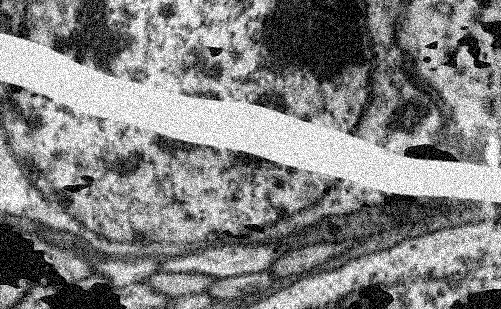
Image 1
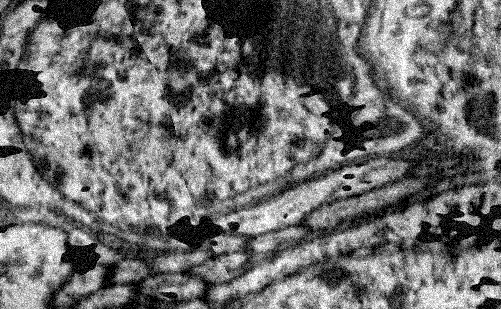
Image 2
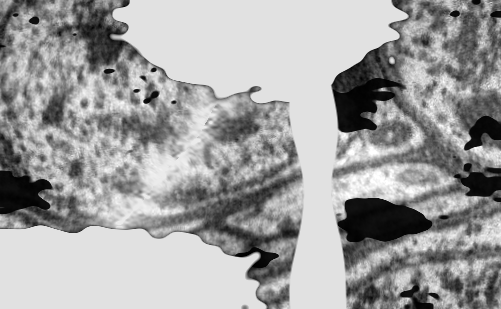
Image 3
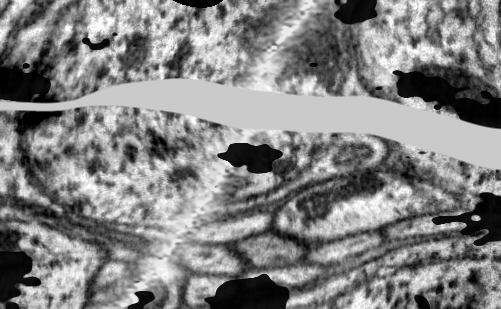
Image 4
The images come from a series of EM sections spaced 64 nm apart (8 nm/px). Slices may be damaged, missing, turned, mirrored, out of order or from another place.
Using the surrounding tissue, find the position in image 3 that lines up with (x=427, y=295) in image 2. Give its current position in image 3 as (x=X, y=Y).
(x=445, y=298)

